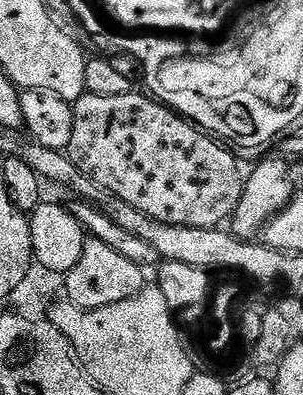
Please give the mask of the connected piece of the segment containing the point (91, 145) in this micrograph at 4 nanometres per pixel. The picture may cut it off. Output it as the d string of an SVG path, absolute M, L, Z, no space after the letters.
M85 93L74 100L73 141L69 141L66 155L73 165L77 165L79 172L102 191L117 196L125 201L125 205L133 205L133 209L141 209L141 213L145 213L145 217L153 217L153 221L193 229L222 228L232 218L243 193L245 171L235 160L236 152L226 151L222 147L224 144L202 127L150 94L142 94L101 97Z

